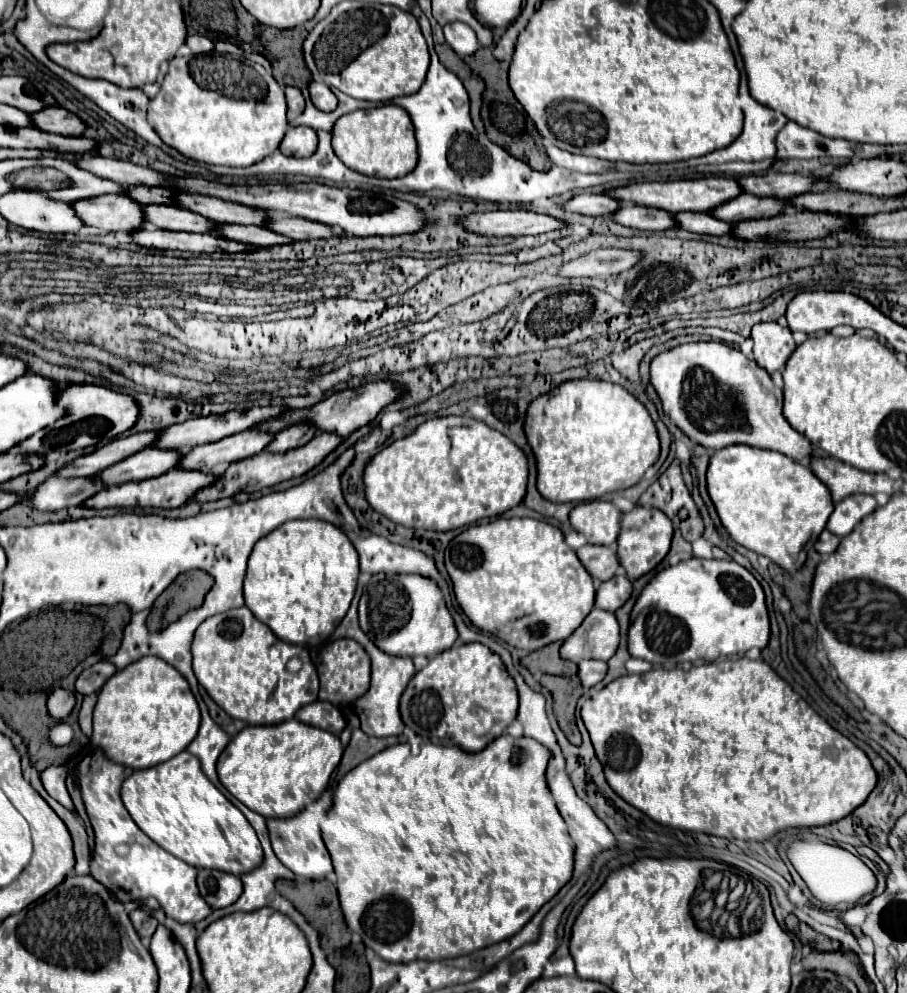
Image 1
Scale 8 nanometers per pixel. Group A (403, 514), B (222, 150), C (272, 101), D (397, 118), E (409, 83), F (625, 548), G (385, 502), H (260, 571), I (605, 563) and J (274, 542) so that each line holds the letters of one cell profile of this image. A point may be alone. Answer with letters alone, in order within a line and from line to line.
A G
B C
D
E
F
H J
I

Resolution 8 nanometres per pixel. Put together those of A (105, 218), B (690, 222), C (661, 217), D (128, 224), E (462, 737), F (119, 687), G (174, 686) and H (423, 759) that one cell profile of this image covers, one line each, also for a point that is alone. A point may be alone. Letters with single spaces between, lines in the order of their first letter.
A D
B
C
E
F G
H

